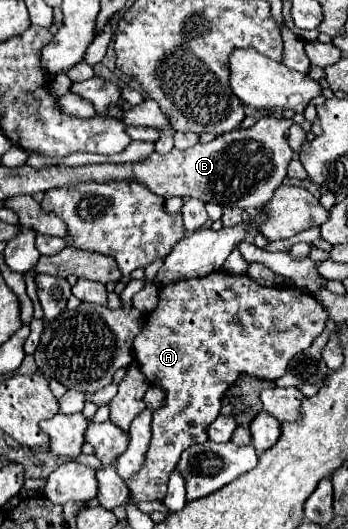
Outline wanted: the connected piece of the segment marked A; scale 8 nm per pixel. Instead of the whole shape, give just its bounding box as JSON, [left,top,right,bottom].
[126,271,328,501]

